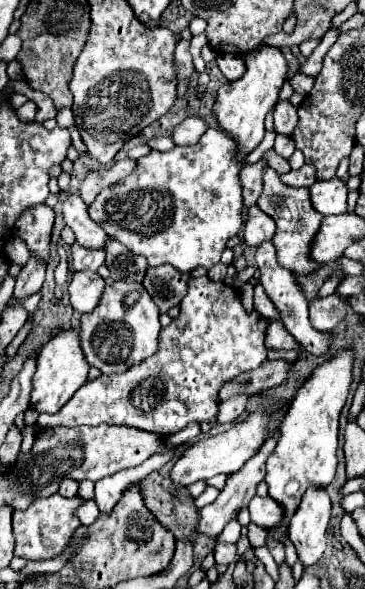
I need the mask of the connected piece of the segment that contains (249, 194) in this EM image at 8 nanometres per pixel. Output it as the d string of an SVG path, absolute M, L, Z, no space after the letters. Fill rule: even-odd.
M259 161L259 163L251 165L251 167L245 165L243 171L241 171L241 187L243 187L245 211L247 211L251 205L255 205L257 197L261 195L261 187L263 187L261 177L263 177L263 171L265 171L265 169L267 169L265 161Z

